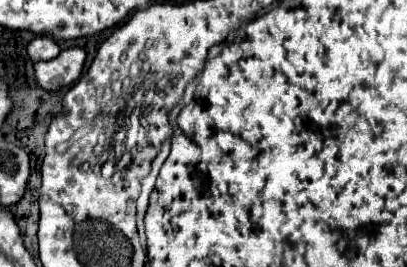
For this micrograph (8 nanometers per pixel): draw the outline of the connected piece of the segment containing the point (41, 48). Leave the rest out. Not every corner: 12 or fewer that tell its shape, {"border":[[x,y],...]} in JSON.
{"border":[[35,36],[27,44],[33,62],[53,60],[61,52],[53,38]]}

